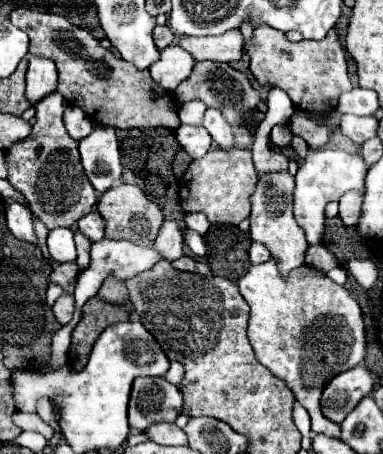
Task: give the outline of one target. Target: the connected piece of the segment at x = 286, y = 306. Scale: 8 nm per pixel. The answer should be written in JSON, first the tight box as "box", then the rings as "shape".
{"box":[238,258,366,438],"shape":[[[272,258],[260,266],[250,266],[250,270],[238,280],[238,288],[250,306],[248,338],[256,352],[256,358],[268,370],[272,370],[274,376],[282,378],[288,384],[288,388],[294,392],[296,400],[302,406],[306,406],[312,418],[312,430],[316,434],[340,438],[340,426],[326,420],[320,412],[320,394],[336,374],[350,370],[364,360],[366,336],[364,336],[364,322],[358,302],[348,294],[346,288],[334,284],[326,274],[310,266],[296,268],[294,272],[290,272],[286,280],[282,280]]]}

